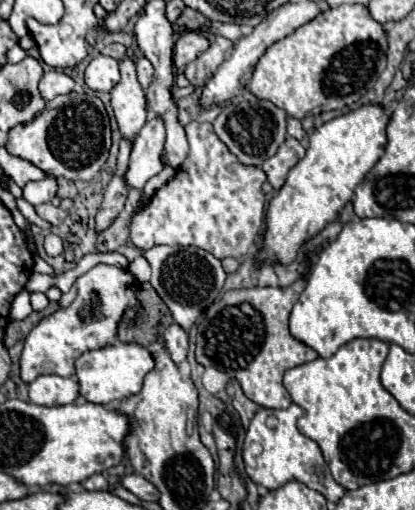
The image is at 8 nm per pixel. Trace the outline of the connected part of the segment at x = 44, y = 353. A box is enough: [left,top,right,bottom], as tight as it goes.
[20,263,140,383]

